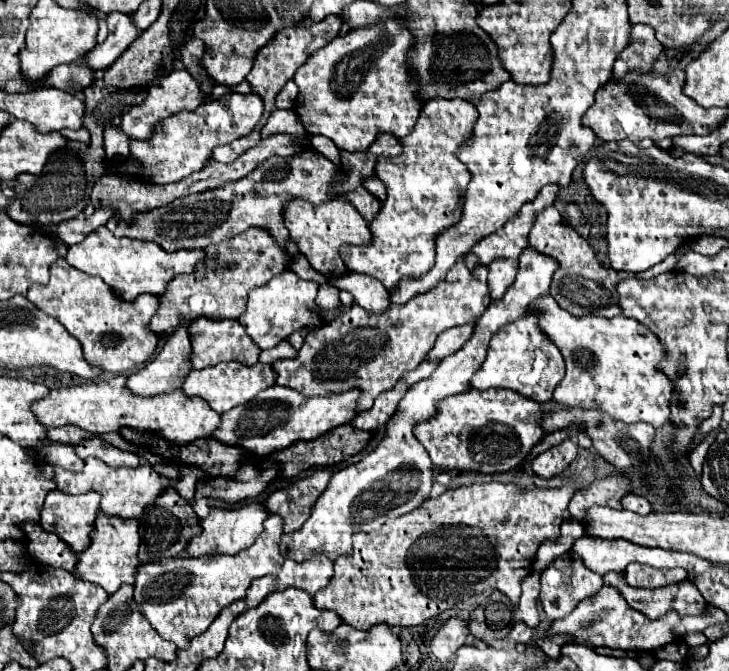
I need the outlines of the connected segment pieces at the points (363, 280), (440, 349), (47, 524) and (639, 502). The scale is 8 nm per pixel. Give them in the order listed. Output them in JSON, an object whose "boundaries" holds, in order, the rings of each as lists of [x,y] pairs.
{"boundaries":[[[[347,274],[347,276],[339,276],[339,278],[333,278],[333,284],[339,288],[339,290],[347,290],[355,302],[359,306],[363,306],[367,312],[373,312],[373,314],[381,314],[383,310],[389,308],[389,292],[387,288],[367,276],[367,274]]],[[[463,324],[463,326],[455,326],[455,328],[449,328],[449,330],[441,332],[427,358],[441,360],[445,356],[455,354],[471,338],[473,328],[475,328],[475,324]]],[[[51,490],[45,498],[39,524],[43,530],[57,534],[75,554],[89,546],[89,536],[99,512],[99,494],[59,494]]],[[[627,494],[623,498],[623,508],[631,510],[631,512],[637,512],[637,514],[643,514],[643,516],[647,516],[653,510],[651,502],[645,496],[637,496],[637,494]]]]}

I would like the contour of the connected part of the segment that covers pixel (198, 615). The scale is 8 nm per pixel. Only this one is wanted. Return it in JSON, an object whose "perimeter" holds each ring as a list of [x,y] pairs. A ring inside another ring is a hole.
{"perimeter":[[[269,516],[265,530],[253,542],[235,556],[199,556],[199,558],[161,558],[139,566],[133,600],[139,612],[151,622],[161,638],[173,642],[177,648],[187,650],[189,642],[203,634],[219,612],[235,600],[241,600],[255,578],[277,574],[283,566],[279,552],[279,540],[283,534],[283,520]]]}

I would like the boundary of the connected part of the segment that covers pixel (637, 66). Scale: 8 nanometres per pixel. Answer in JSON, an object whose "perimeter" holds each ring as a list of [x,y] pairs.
{"perimeter":[[[633,24],[631,26],[631,40],[629,46],[619,54],[615,60],[613,74],[619,78],[619,74],[625,74],[627,70],[651,70],[657,56],[661,54],[663,46],[655,38],[655,30],[645,24]]]}

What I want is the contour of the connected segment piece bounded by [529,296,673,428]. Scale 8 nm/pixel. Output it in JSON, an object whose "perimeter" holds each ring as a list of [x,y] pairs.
{"perimeter":[[[551,296],[537,298],[531,314],[539,314],[539,328],[565,358],[565,378],[555,388],[553,400],[563,408],[599,408],[627,424],[649,422],[655,428],[669,424],[673,386],[655,368],[663,358],[661,342],[639,322],[625,316],[611,320],[585,314],[581,318],[563,310]]]}

